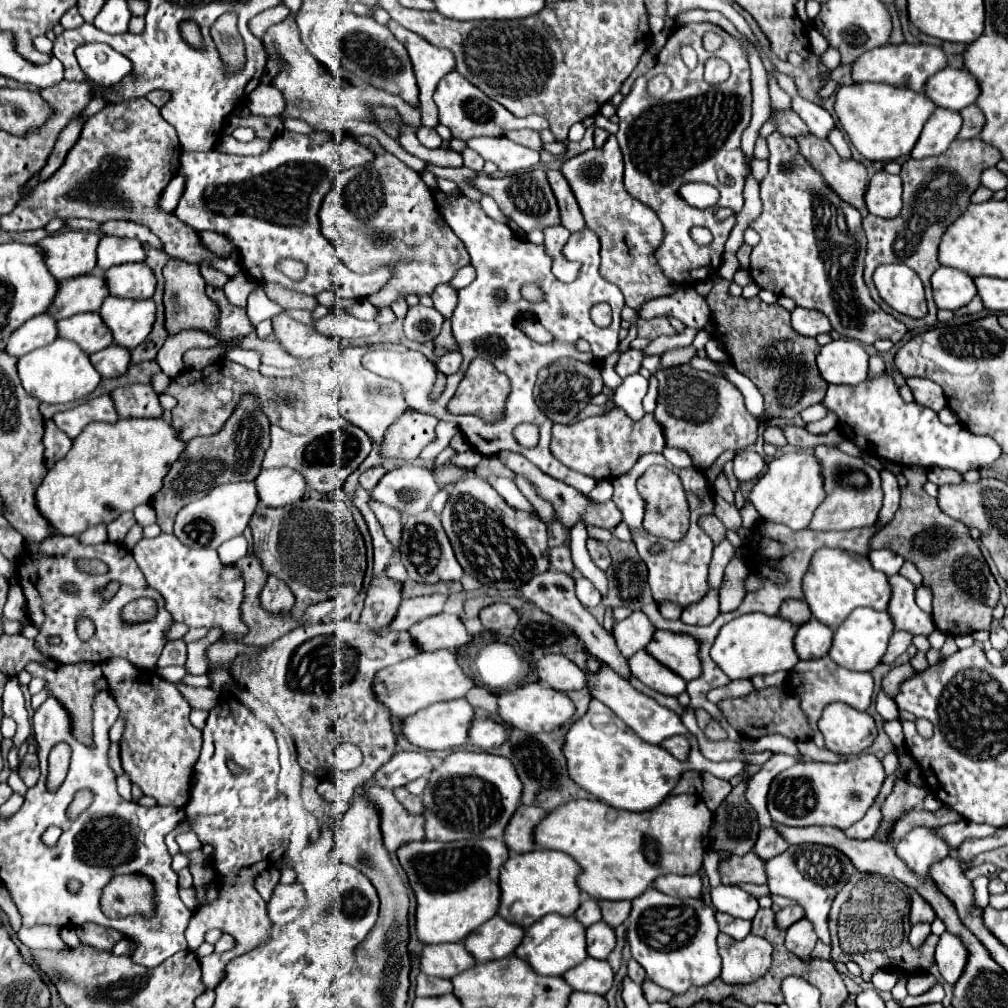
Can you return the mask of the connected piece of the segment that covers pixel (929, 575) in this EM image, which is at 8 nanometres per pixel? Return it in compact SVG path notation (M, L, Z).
M908 465L902 469L902 473L908 479L908 485L900 487L900 509L896 511L894 519L872 537L870 547L892 549L918 567L924 577L922 585L930 587L934 595L932 619L938 631L950 637L974 631L990 631L992 609L1000 599L1000 587L990 573L978 543L970 537L970 529L964 523L942 513L936 499L924 493L924 467Z

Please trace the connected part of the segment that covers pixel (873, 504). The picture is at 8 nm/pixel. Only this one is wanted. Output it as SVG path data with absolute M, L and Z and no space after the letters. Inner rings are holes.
M818 445L814 453L820 457L820 463L824 465L826 499L816 509L810 527L820 531L844 531L874 525L882 505L880 473L874 467L866 465L860 457L850 457L830 445Z

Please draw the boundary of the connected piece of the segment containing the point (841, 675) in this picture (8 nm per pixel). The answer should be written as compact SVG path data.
M828 655L820 659L808 659L808 661L798 661L792 671L788 673L788 689L800 699L800 707L808 717L808 723L814 731L813 741L819 748L825 748L824 738L818 731L818 719L822 715L822 709L830 703L848 703L850 707L858 711L866 711L872 703L874 695L874 679L870 671L850 671L834 663Z

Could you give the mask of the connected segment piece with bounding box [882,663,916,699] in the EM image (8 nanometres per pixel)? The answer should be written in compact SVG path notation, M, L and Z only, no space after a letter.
M904 663L904 665L900 665L900 667L894 667L886 677L884 677L884 681L882 681L882 691L888 695L888 697L896 697L896 693L900 691L900 685L906 681L906 679L910 679L910 677L914 677L916 675L916 671L914 671L914 667L910 665L910 663Z

